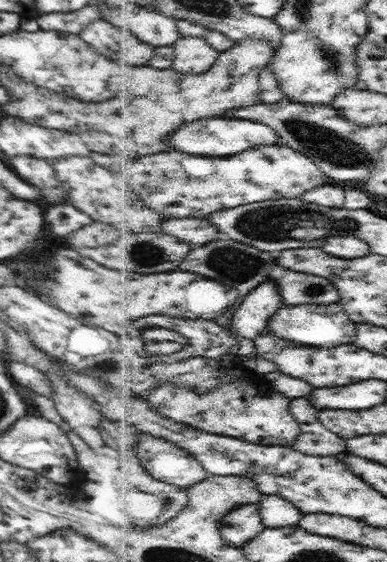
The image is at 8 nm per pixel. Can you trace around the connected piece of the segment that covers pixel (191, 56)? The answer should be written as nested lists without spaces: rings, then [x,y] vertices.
[[[183,37],[175,46],[174,67],[185,74],[203,74],[218,64],[219,52],[206,38]]]

